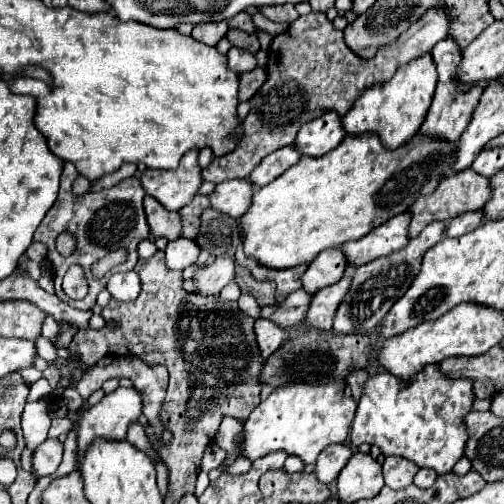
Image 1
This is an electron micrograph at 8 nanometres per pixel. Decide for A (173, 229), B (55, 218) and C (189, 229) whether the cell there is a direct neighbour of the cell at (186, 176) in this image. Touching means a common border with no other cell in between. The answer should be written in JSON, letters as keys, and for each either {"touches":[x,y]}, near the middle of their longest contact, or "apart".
{"A":{"touches":[160,203]},"B":{"touches":[141,184]},"C":{"touches":[188,203]}}

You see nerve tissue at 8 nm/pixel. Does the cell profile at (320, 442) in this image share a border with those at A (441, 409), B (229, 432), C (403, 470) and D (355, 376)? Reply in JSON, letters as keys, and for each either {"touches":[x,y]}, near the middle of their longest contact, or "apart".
{"A":{"touches":[353,417]},"B":{"touches":[243,440]},"C":"apart","D":{"touches":[350,389]}}

